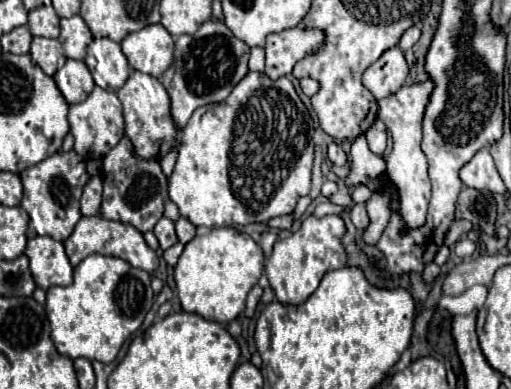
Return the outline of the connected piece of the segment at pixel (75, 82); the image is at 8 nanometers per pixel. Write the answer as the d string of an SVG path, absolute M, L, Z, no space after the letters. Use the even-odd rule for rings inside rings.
M67 60L65 66L55 72L53 78L69 104L83 102L87 94L91 94L91 90L95 88L93 76L81 60Z

